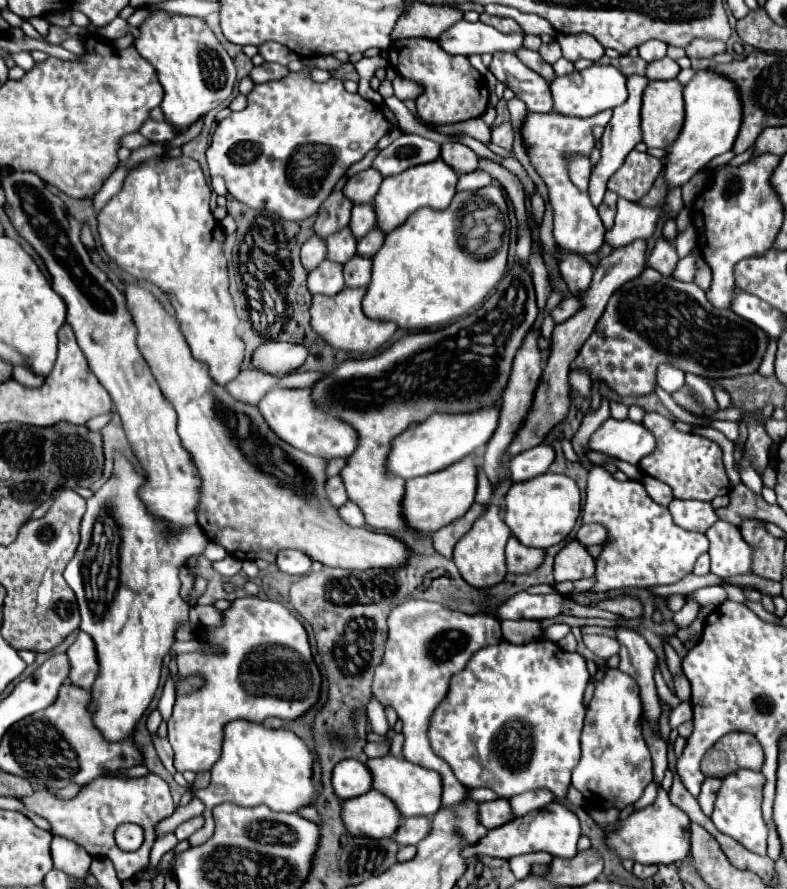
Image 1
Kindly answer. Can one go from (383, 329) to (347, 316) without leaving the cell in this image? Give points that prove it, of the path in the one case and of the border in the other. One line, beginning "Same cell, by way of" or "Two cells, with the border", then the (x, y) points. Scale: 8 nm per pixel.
Same cell, by way of (365, 323)

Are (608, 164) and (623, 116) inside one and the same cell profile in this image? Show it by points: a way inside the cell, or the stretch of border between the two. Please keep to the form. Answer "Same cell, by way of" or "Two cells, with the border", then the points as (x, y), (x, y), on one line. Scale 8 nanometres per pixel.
Same cell, by way of (620, 141)

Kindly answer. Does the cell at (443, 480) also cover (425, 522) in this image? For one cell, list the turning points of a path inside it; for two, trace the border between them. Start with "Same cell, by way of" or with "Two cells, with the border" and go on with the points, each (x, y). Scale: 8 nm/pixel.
Same cell, by way of (430, 522)

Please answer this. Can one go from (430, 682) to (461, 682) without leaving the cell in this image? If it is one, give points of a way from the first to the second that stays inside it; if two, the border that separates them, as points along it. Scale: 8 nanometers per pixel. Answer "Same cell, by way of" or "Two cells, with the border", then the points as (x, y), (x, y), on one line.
Two cells, with the border (429, 737), (427, 736), (429, 720), (435, 708), (447, 695), (451, 678), (457, 672), (464, 670), (470, 659), (479, 650), (499, 643)

